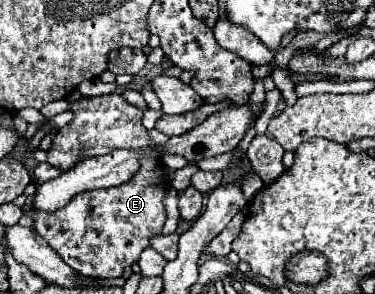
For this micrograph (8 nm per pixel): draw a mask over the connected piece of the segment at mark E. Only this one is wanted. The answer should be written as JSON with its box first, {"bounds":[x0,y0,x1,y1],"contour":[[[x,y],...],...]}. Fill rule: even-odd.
{"bounds":[34,161,166,277],"contour":[[[142,161],[140,171],[124,185],[86,191],[76,195],[70,205],[52,215],[34,213],[34,231],[58,253],[76,273],[86,277],[120,277],[124,267],[138,261],[140,253],[148,247],[148,237],[162,231],[166,211],[162,197],[166,193],[164,165],[156,161]]]}

